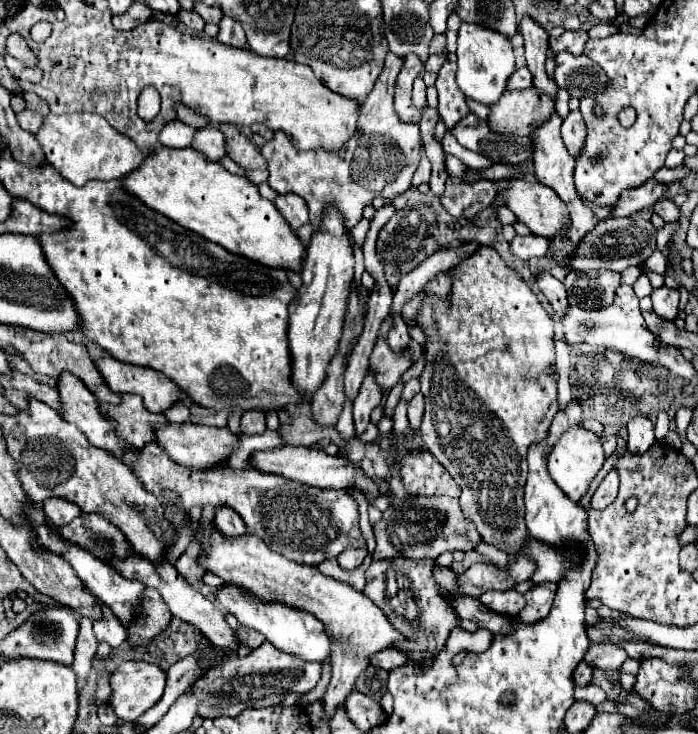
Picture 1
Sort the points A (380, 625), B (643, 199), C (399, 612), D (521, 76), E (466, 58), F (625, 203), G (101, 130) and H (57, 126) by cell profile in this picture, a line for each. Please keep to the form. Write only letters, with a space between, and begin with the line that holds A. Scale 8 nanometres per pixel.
A
B F
C
D
E
G H

